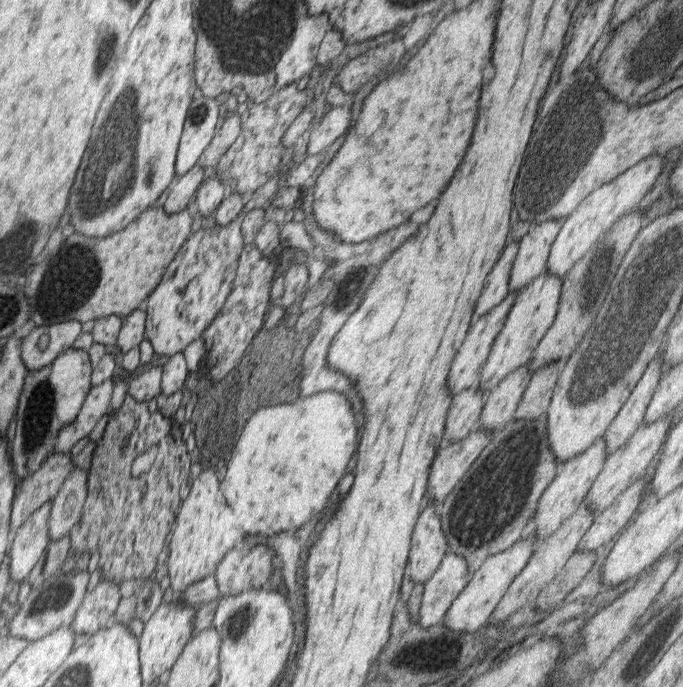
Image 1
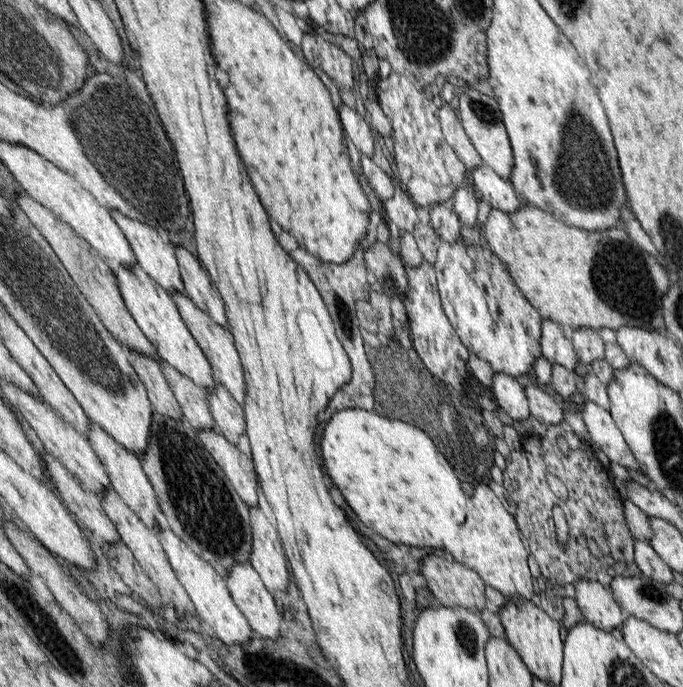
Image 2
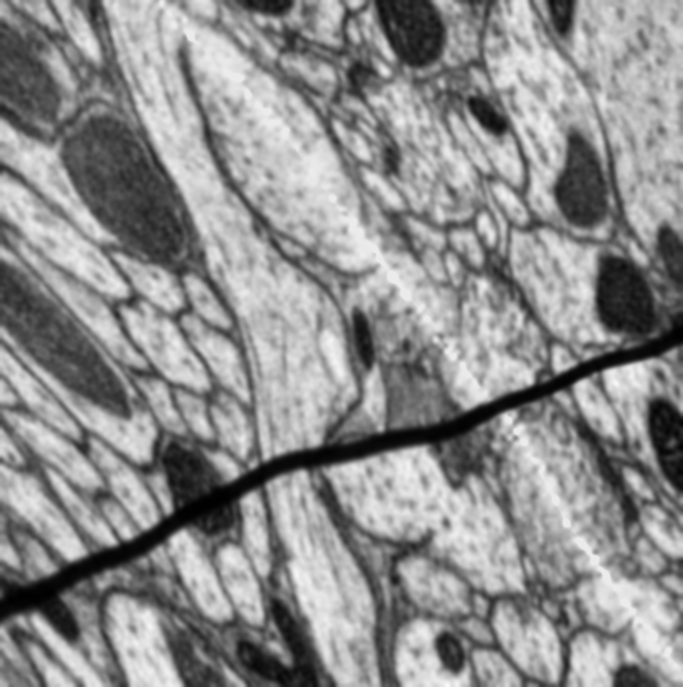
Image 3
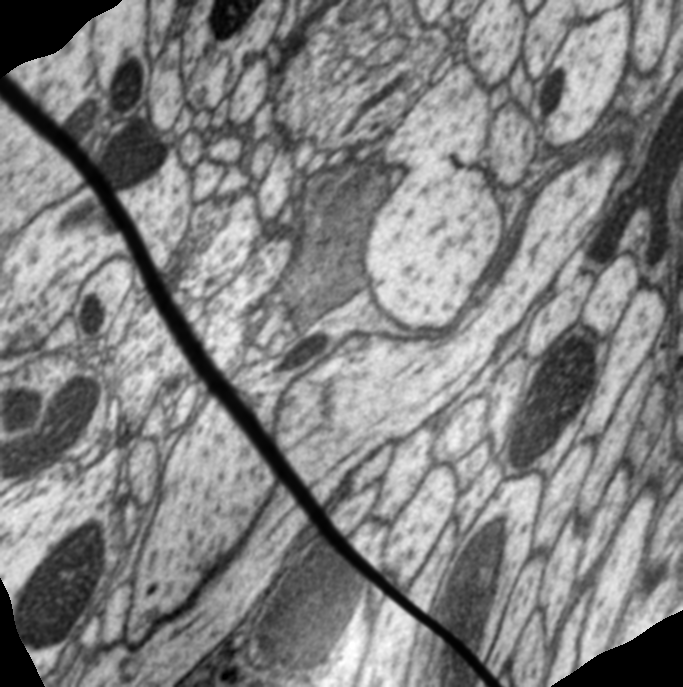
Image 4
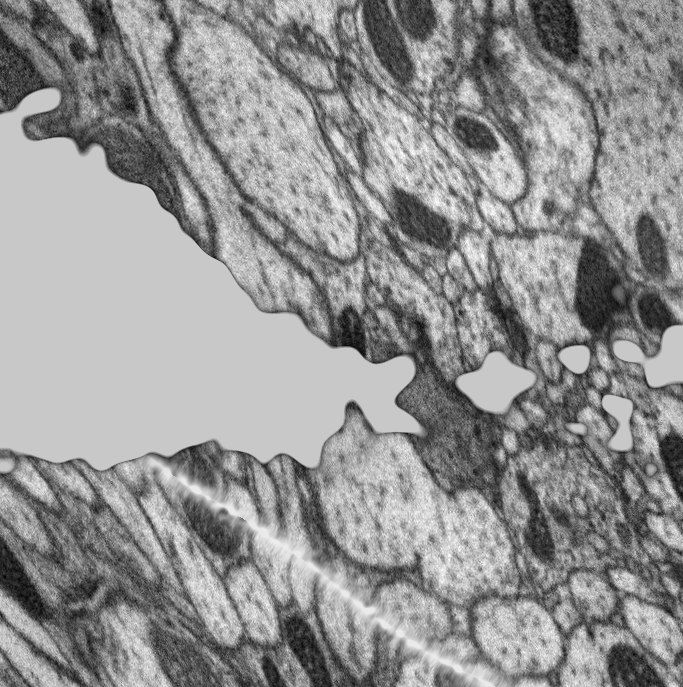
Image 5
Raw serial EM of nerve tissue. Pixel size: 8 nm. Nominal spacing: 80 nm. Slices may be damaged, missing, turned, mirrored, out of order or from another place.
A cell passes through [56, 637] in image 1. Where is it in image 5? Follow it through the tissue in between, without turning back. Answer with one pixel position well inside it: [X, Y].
[657, 629]

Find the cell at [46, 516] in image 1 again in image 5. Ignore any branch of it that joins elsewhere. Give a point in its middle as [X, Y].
[664, 528]

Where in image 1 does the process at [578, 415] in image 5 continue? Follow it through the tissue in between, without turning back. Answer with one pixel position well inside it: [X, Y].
[98, 402]

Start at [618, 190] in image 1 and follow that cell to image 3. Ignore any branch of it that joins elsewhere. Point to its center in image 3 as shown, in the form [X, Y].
[61, 242]

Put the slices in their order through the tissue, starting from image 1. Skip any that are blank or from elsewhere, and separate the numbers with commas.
1, 2, 3, 4, 5

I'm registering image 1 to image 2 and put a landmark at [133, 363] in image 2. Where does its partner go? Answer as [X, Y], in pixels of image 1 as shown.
[556, 369]

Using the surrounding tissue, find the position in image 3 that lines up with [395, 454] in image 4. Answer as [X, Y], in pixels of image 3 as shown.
[239, 356]

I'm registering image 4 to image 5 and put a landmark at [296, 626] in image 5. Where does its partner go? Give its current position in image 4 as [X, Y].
[598, 250]

